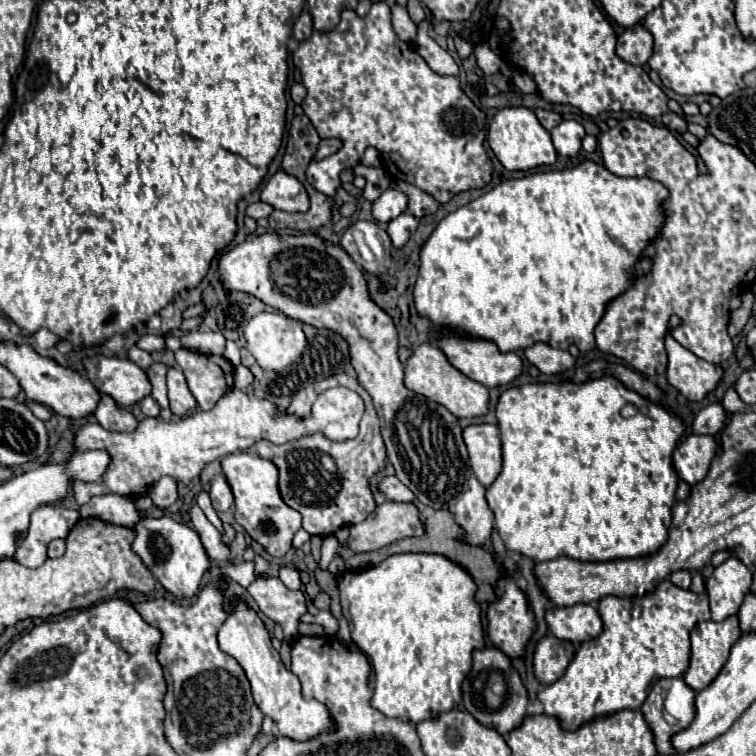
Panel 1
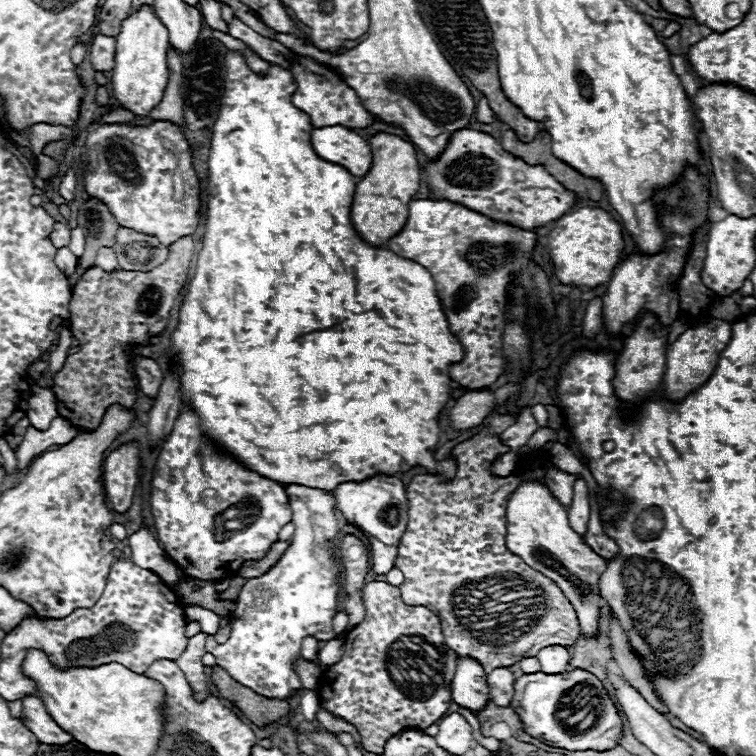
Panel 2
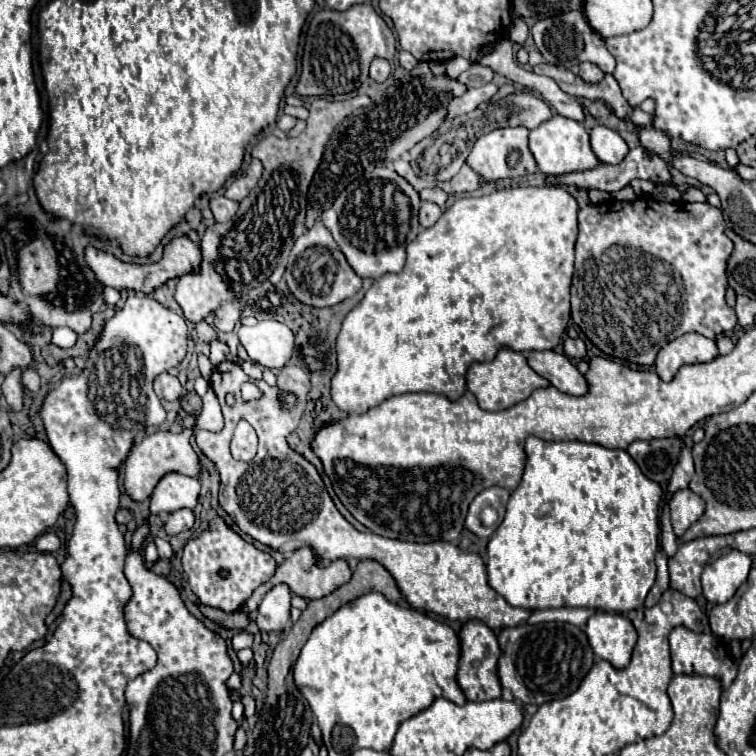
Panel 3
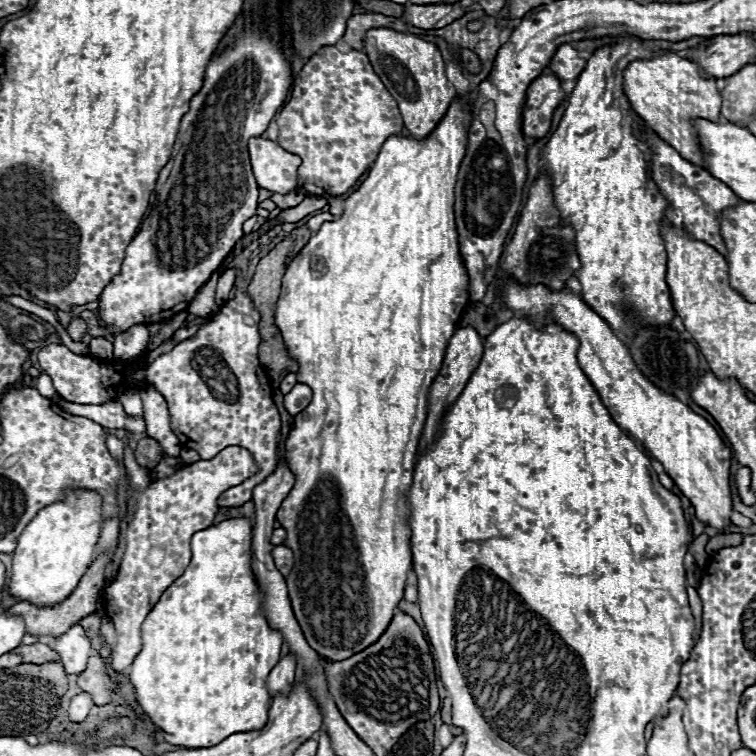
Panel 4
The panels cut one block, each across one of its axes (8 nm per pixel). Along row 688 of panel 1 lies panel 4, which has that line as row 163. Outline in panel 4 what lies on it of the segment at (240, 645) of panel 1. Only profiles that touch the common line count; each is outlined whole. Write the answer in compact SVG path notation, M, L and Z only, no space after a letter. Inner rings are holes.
M252 138L248 142L252 170L260 188L276 194L290 194L298 188L300 156L286 152L272 140Z

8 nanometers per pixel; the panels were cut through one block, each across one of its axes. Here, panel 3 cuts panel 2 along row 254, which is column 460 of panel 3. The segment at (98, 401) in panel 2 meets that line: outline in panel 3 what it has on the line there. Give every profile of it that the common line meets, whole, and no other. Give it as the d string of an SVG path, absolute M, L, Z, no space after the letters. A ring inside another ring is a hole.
M464 164L462 168L460 168L460 172L452 178L452 180L448 180L448 182L438 182L438 186L444 190L444 192L448 192L448 194L454 194L454 192L474 192L474 190L478 190L480 186L484 186L484 182L482 182L482 178L480 178L480 174L476 174L468 164Z

